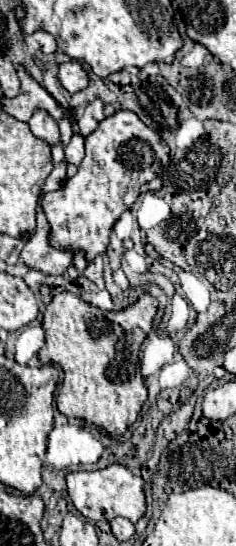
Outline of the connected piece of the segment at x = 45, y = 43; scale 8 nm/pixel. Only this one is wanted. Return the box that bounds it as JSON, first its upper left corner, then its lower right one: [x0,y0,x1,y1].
[33,31,57,53]

